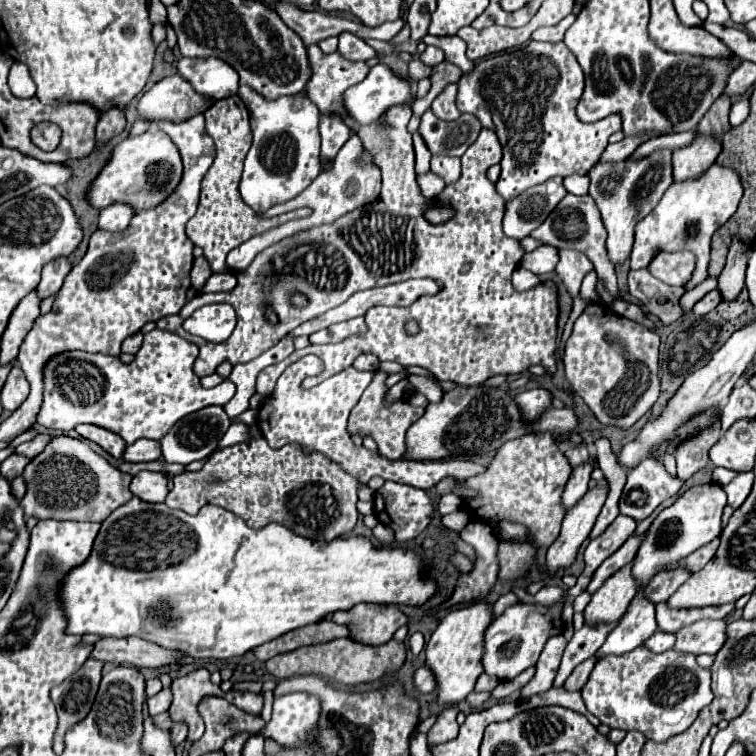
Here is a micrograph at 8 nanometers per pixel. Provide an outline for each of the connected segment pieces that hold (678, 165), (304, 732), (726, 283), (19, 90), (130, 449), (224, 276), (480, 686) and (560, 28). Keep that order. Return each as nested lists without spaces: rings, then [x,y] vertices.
[[[697,134],[697,138],[683,150],[673,152],[673,182],[699,178],[721,152],[721,142]]]
[[[305,692],[285,694],[273,702],[273,718],[261,730],[265,738],[277,740],[281,746],[295,746],[309,738],[319,716],[319,700]]]
[[[735,238],[731,248],[729,248],[725,268],[717,278],[717,290],[721,292],[725,302],[731,302],[743,290],[743,286],[745,286],[745,282],[743,282],[745,280],[745,268],[747,268],[747,250]]]
[[[13,62],[9,72],[9,88],[17,98],[35,96],[35,82],[29,76],[29,68],[21,62]]]
[[[137,440],[125,448],[123,460],[127,462],[151,462],[161,458],[161,444],[157,440]]]
[[[221,272],[213,274],[207,284],[203,286],[203,292],[229,292],[235,288],[235,274],[233,272]]]
[[[481,674],[479,680],[477,680],[477,684],[475,684],[475,692],[491,692],[497,684],[499,684],[497,678],[487,676],[487,674]]]
[[[569,14],[567,18],[563,18],[557,26],[547,26],[547,28],[539,28],[533,32],[531,38],[533,40],[543,40],[543,42],[559,42],[563,40],[565,30],[575,22],[575,14]]]

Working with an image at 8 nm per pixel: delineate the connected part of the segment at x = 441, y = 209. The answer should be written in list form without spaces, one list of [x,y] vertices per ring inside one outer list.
[[[439,204],[439,206],[431,206],[427,212],[425,212],[425,218],[429,218],[429,222],[443,222],[445,218],[449,218],[451,216],[451,210],[449,210],[449,206],[443,206],[443,204]]]

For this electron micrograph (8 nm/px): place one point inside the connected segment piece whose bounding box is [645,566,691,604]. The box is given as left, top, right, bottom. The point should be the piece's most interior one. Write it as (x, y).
(663, 585)

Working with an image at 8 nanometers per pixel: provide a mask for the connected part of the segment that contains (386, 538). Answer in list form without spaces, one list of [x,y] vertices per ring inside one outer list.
[[[377,524],[377,526],[373,528],[373,536],[375,536],[381,544],[391,544],[391,542],[393,542],[393,530],[391,530],[389,526],[385,526],[385,524]]]

